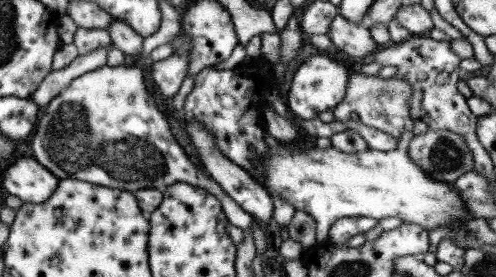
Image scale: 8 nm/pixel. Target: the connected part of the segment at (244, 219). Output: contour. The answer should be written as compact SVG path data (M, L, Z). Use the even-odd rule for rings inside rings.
M136 60L130 67L124 64L111 68L104 65L74 77L48 102L44 113L38 118L38 123L30 136L32 157L56 178L71 177L131 193L143 188L155 188L161 191L164 187L179 182L203 188L220 201L222 212L232 226L252 234L254 219L250 214L244 212L203 169L198 169L172 137L164 114L158 110L150 92L146 89L141 65L141 60Z

